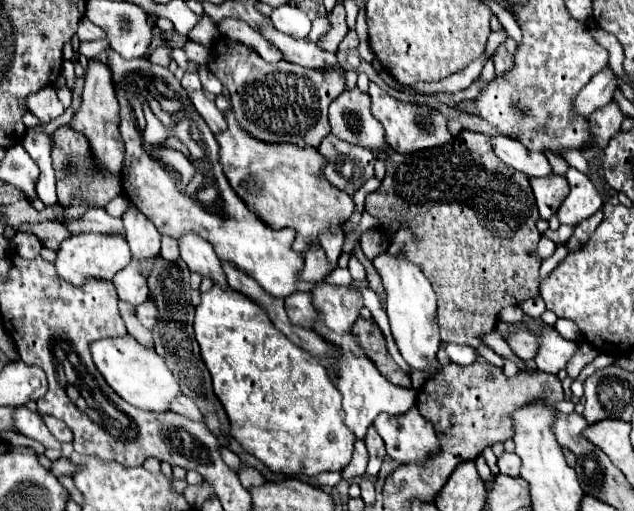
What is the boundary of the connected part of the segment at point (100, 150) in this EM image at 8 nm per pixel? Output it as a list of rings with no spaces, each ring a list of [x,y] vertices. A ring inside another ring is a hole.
[[[98,61],[88,63],[82,105],[78,107],[78,111],[74,113],[74,117],[68,125],[74,131],[86,135],[86,139],[90,141],[92,157],[94,157],[94,161],[98,161],[98,165],[102,165],[102,169],[110,171],[112,175],[120,173],[120,167],[124,161],[124,145],[122,145],[122,137],[118,133],[118,101],[114,95],[112,73],[104,63],[98,63]]]

